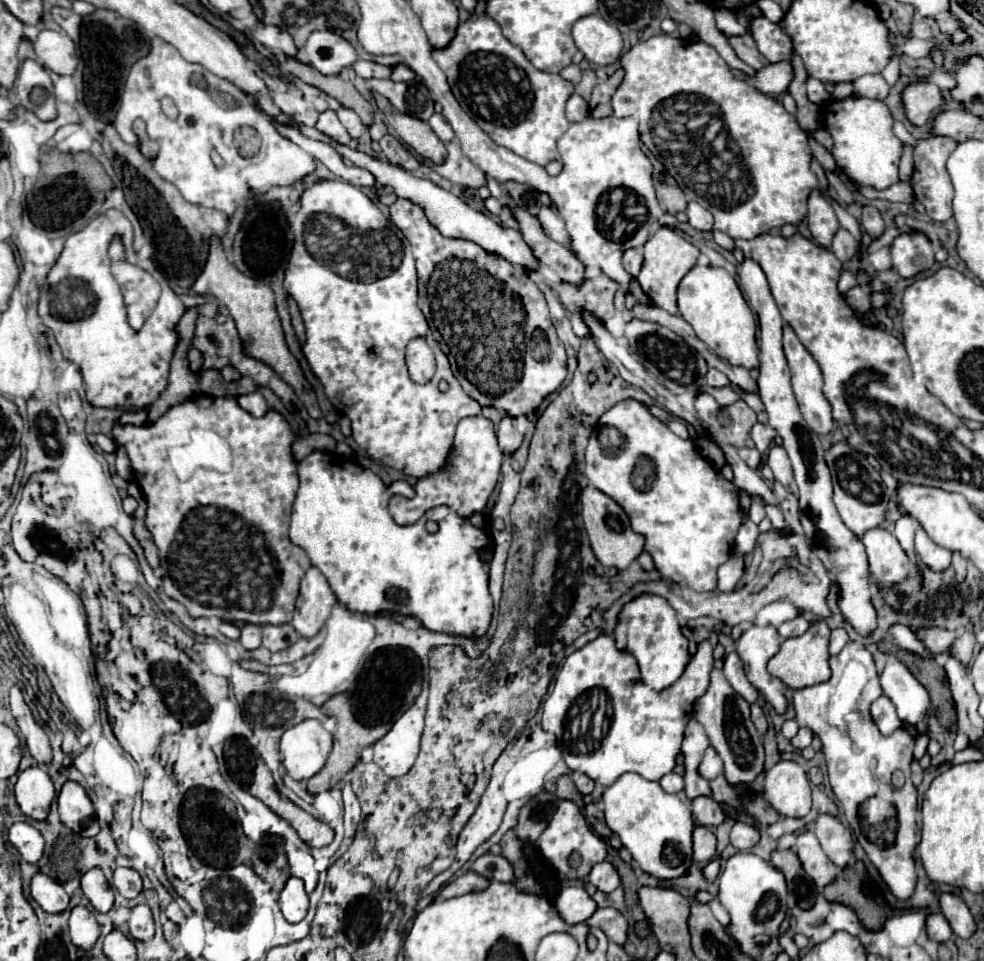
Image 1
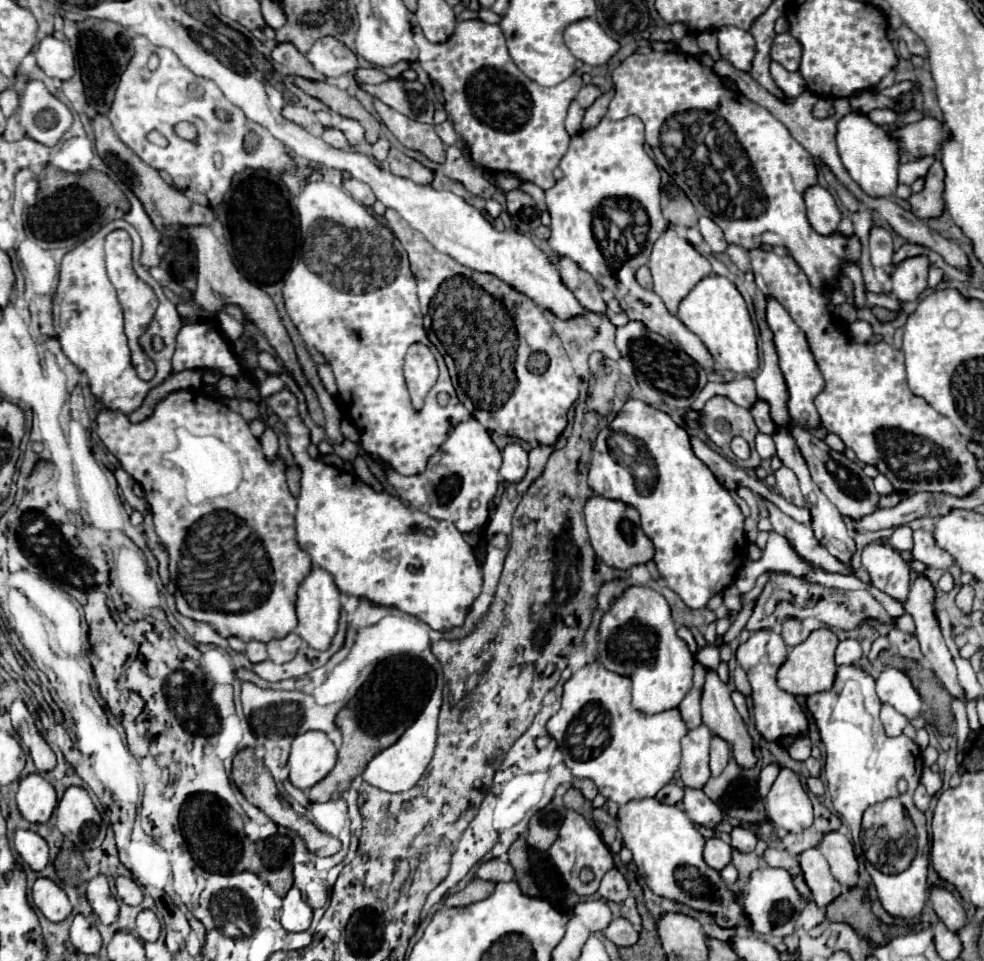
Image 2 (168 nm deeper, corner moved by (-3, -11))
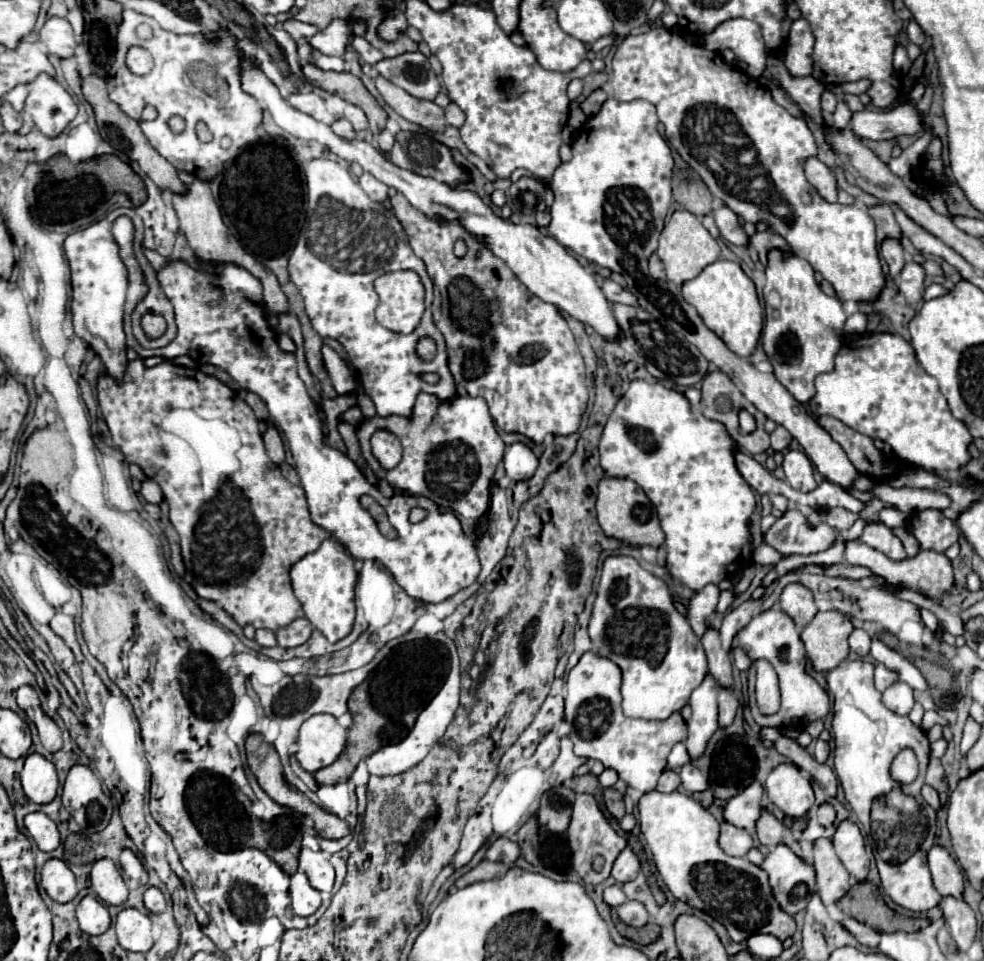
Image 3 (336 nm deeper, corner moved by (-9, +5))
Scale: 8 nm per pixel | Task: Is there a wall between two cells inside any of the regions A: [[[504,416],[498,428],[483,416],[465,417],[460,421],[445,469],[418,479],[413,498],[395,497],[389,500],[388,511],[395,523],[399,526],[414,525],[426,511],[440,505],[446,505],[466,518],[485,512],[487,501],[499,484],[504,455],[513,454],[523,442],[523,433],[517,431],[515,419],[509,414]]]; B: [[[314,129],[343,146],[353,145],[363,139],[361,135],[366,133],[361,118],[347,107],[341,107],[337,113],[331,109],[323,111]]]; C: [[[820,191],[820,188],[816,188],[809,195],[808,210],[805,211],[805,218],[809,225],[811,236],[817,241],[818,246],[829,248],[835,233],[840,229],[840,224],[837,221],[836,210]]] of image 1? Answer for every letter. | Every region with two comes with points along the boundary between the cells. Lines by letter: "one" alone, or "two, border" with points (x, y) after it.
A: two, border (496, 428), (495, 439), (504, 454)
B: two, border (337, 113), (338, 120), (354, 141)
C: one

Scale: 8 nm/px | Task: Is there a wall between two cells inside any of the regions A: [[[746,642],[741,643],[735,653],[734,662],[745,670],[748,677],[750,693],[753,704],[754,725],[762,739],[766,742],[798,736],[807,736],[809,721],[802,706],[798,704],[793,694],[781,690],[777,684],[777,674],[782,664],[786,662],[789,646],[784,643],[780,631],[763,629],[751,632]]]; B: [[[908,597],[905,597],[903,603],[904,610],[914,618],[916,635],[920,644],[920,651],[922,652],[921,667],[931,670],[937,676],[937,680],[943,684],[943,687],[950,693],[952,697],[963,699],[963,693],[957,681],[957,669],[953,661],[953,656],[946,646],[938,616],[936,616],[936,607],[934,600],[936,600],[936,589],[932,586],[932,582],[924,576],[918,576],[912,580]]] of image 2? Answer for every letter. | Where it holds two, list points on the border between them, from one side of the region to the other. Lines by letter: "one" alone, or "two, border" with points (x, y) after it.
A: one
B: one

